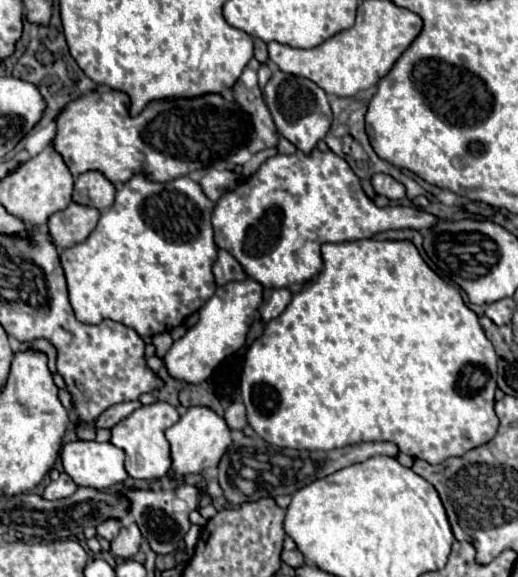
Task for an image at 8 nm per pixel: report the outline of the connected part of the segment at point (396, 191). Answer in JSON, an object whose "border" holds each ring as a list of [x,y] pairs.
{"border":[[[377,174],[377,176],[371,176],[371,186],[377,194],[381,196],[387,196],[389,200],[399,200],[399,198],[405,198],[405,186],[401,182],[397,182],[395,178],[387,176],[387,174]]]}

